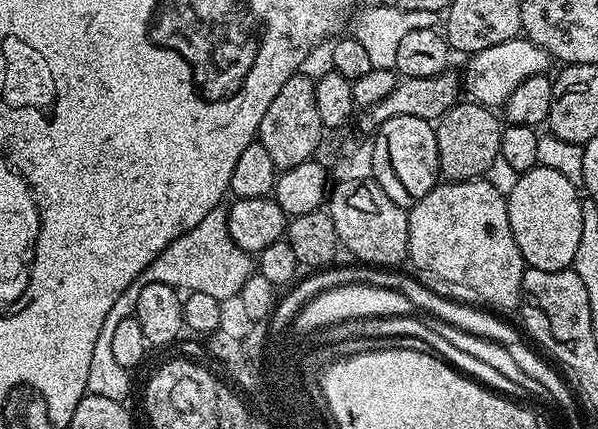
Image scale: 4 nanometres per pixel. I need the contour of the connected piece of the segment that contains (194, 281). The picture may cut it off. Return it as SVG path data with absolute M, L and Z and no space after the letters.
M224 206L211 209L211 213L207 213L207 217L203 217L203 221L199 221L199 225L195 225L195 229L183 233L183 237L175 237L175 241L171 241L171 245L167 245L167 249L163 249L163 253L159 253L159 257L155 257L155 261L151 261L151 265L147 265L147 269L143 269L143 273L139 273L139 277L135 281L131 281L131 285L127 285L127 289L123 289L123 293L119 293L119 301L115 301L115 305L111 305L111 313L107 313L107 321L103 321L103 329L99 329L99 338L95 340L95 350L91 353L91 373L87 373L88 394L95 397L107 397L107 401L124 404L126 402L125 398L132 393L132 378L134 376L130 371L123 369L115 362L113 335L119 321L134 318L139 293L147 285L162 283L163 285L176 287L178 292L181 293L207 293L208 296L222 301L236 300L240 296L243 281L247 281L247 277L255 274L255 259L250 252L239 249L239 245L235 245L235 241L231 241L231 229L227 229L228 220L229 213Z

